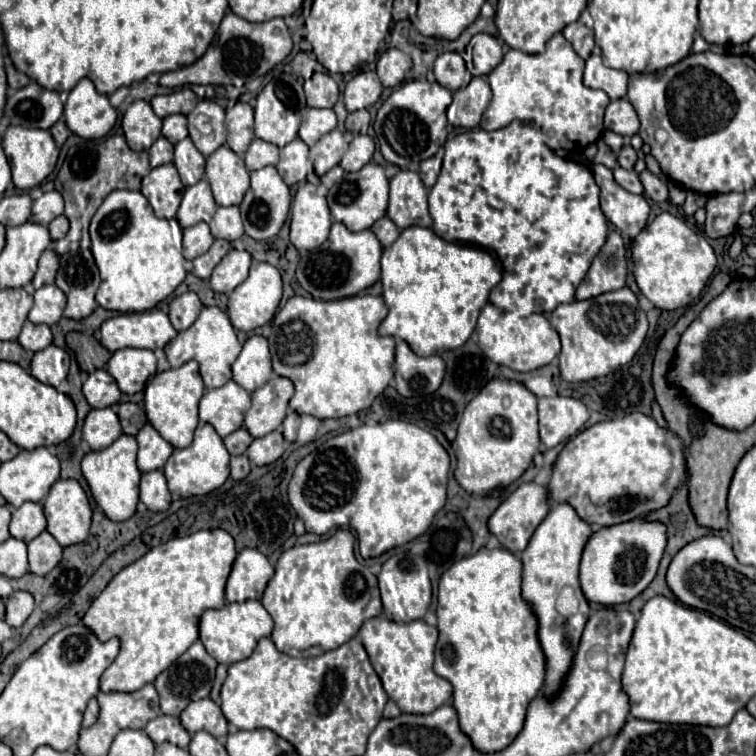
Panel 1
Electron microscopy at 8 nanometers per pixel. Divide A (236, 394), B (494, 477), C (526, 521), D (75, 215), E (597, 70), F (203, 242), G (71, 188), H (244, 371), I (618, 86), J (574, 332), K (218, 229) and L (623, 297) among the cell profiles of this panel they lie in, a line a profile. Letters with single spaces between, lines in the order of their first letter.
A
B
C
D G
E I
F
H
J L
K

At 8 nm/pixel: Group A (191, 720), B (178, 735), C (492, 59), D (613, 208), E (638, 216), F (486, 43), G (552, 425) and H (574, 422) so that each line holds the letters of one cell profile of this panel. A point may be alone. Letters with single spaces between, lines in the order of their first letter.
A
B
C F
D E
G H

